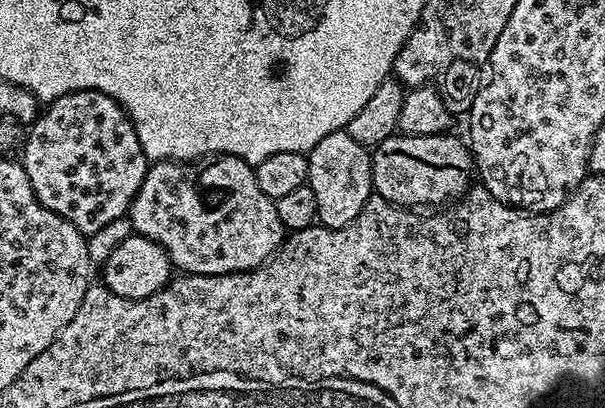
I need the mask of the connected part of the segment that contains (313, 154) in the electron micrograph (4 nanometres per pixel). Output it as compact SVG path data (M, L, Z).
M345 129L335 131L310 149L308 185L315 191L317 221L327 228L342 229L363 211L369 197L374 196L373 159L366 146L355 143Z

